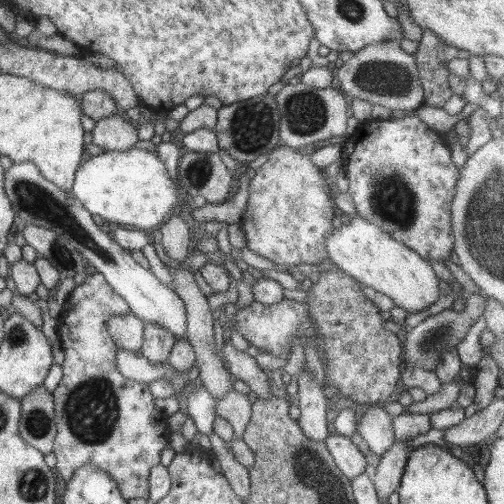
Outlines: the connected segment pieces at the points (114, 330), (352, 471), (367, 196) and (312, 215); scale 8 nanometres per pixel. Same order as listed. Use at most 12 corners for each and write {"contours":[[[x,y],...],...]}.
{"contours":[[[132,313],[111,316],[107,329],[117,348],[136,353],[143,320]],[[328,436],[326,448],[350,481],[365,473],[362,452],[348,437]],[[416,110],[343,147],[355,210],[424,260],[454,248],[459,169]],[[302,150],[250,179],[247,247],[282,270],[324,264],[336,204]]]}

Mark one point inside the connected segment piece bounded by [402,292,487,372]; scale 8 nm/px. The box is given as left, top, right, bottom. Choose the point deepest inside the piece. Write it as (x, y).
(423, 345)

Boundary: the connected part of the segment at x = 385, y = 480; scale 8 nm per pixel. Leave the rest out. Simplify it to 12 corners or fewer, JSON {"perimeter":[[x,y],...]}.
{"perimeter":[[408,439],[395,441],[372,478],[379,502],[398,492]]}

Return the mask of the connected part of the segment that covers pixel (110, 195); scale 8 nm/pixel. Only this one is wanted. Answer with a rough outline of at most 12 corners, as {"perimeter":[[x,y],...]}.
{"perimeter":[[157,151],[91,156],[71,190],[106,224],[154,230],[184,200]]}

